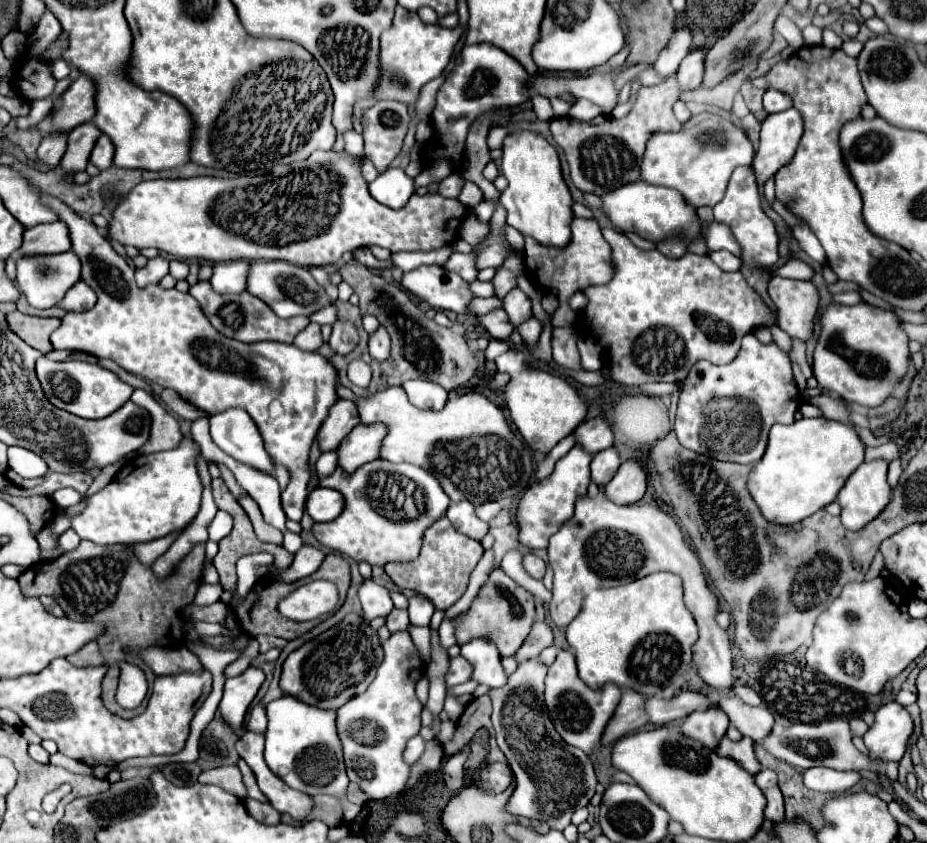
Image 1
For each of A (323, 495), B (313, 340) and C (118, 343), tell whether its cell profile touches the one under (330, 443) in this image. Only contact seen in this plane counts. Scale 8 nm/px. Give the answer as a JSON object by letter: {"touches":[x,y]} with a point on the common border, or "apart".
{"A":"apart","B":"apart","C":{"touches":[325,418]}}

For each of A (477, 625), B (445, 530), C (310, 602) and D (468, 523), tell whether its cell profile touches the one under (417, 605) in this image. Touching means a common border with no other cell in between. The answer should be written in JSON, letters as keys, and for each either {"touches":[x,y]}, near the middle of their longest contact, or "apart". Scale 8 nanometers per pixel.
{"A":"apart","B":{"touches":[427,599]},"C":"apart","D":"apart"}

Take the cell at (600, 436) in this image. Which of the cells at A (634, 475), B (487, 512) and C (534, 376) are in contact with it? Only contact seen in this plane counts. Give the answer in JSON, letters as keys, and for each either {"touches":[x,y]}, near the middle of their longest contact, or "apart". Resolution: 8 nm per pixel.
{"A":"apart","B":"apart","C":{"touches":[578,425]}}

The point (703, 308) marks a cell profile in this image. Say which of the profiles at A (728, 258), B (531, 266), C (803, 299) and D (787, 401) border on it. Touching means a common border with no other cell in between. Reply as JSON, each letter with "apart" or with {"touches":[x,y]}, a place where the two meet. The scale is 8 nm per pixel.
{"A":{"touches":[718,266]},"B":{"touches":[612,262]},"C":{"touches":[776,316]},"D":{"touches":[718,364]}}

